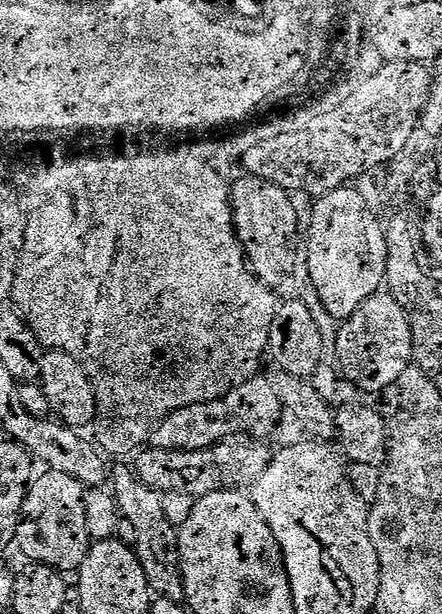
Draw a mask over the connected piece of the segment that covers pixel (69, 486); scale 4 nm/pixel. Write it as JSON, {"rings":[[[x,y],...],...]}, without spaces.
{"rings":[[[51,469],[28,488],[25,499],[18,547],[24,550],[25,560],[69,573],[87,564],[94,540],[87,529],[86,487],[81,480]]]}

